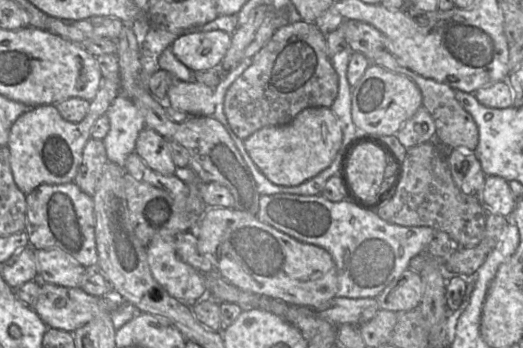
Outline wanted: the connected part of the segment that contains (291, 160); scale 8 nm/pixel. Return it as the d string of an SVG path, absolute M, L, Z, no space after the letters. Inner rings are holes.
M309 107L290 123L264 127L243 140L259 170L275 185L298 186L330 166L343 140L338 117L329 107Z

